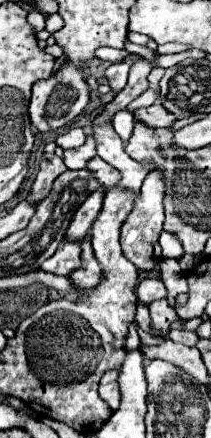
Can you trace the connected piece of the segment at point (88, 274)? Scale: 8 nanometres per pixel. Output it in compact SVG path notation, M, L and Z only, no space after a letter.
M85 237L82 245L81 253L81 269L71 273L71 279L77 287L85 289L85 287L95 287L99 285L99 277L103 277L103 271L99 269L99 263L95 258L91 247L91 238Z

